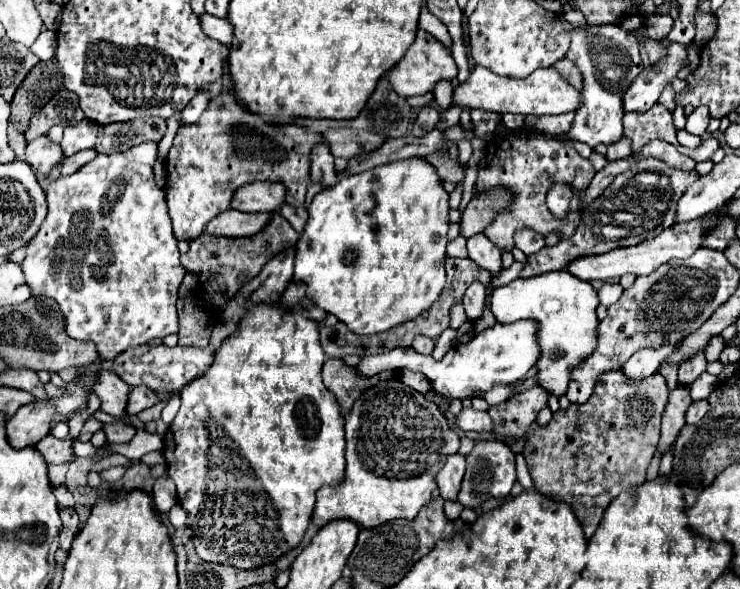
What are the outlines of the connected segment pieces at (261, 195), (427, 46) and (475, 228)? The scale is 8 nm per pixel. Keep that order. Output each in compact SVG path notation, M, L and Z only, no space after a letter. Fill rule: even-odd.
M248 183L234 191L230 209L238 209L244 213L260 213L260 211L276 211L284 203L284 185L276 183Z
M418 29L414 43L408 47L408 51L400 59L400 63L388 73L392 87L402 97L414 97L414 95L430 93L430 91L434 91L434 85L438 81L442 81L442 79L452 81L456 75L458 75L458 67L450 55L450 49L444 47L438 39L434 39L430 33L426 33L422 29Z
M494 189L492 193L474 197L462 211L460 235L464 239L470 239L482 233L488 227L488 221L492 221L492 217L498 215L508 201L512 201L512 195L506 189Z

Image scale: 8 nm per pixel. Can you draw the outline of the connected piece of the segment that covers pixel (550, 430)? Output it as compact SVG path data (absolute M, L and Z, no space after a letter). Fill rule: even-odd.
M618 371L604 373L596 383L594 395L584 405L570 405L566 411L556 411L546 427L532 425L524 447L524 459L528 463L534 487L554 501L564 501L572 507L576 519L584 529L584 537L590 539L598 529L604 509L618 497L618 493L642 485L646 481L646 469L652 461L660 439L660 419L668 401L668 387L662 375L652 375L644 381L624 381Z

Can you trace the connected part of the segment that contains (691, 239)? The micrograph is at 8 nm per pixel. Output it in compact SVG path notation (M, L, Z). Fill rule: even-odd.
M694 219L694 221L682 221L682 223L674 223L668 229L664 229L658 237L654 239L646 239L634 247L626 247L626 249L616 249L616 251L608 251L608 253L600 253L600 255L584 255L584 257L576 257L572 263L568 263L566 271L572 273L574 277L582 279L582 281L594 281L594 279L618 279L626 273L634 273L634 275L648 275L654 269L658 269L660 265L668 263L670 259L688 259L696 249L702 247L702 235L706 231L706 223L702 219Z

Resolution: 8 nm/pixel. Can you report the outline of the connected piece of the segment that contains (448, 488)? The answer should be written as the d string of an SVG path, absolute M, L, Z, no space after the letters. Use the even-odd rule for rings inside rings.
M452 455L446 459L446 465L436 475L436 485L442 499L456 501L456 495L460 491L460 483L464 477L464 469L466 469L464 455Z

